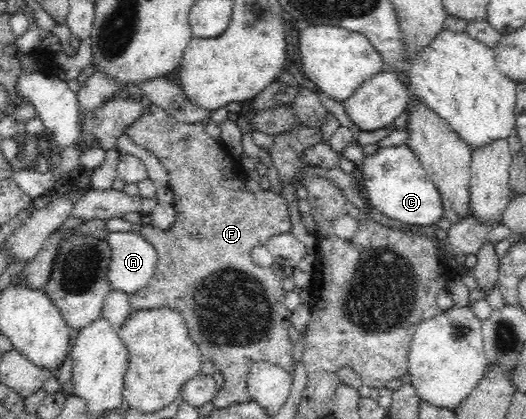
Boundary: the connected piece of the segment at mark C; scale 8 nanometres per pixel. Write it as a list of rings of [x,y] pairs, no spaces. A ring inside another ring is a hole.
[[[408,145],[379,148],[376,154],[365,157],[361,175],[370,205],[384,217],[418,227],[436,226],[443,218],[443,205],[436,186],[425,174],[418,156]]]

